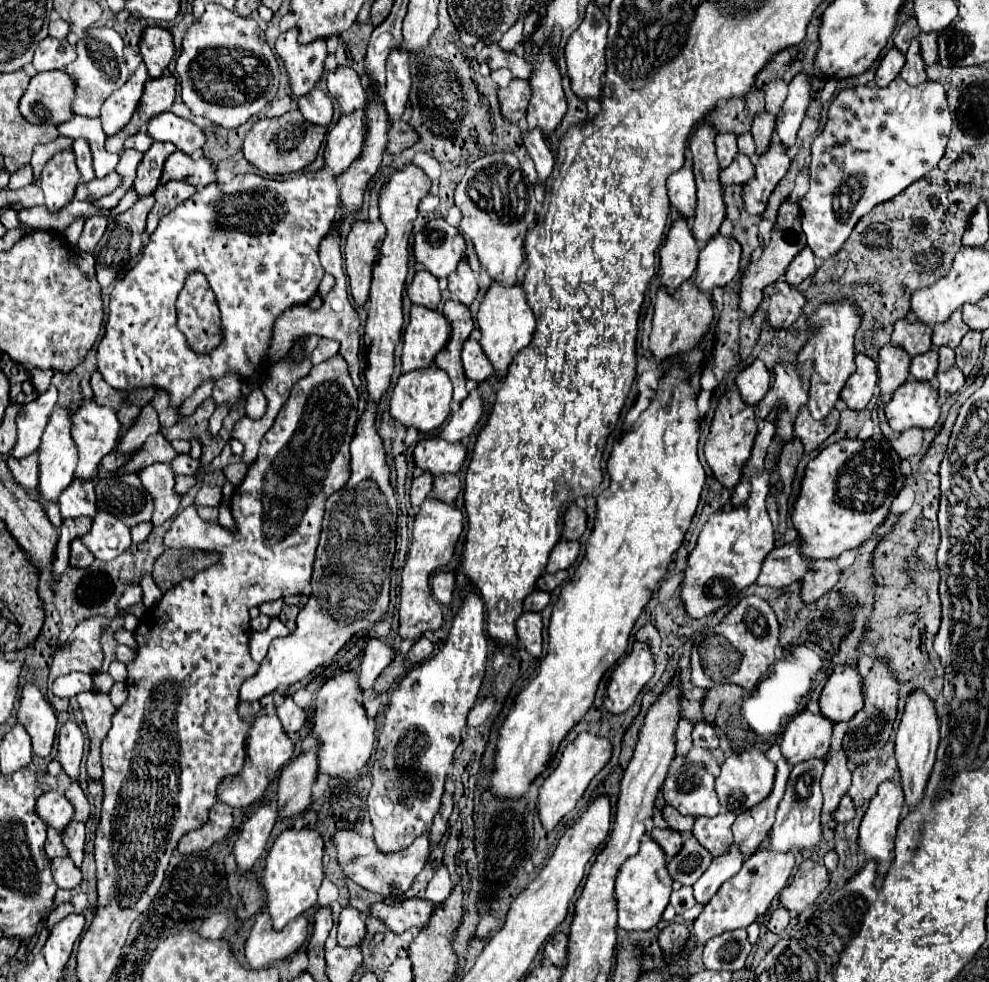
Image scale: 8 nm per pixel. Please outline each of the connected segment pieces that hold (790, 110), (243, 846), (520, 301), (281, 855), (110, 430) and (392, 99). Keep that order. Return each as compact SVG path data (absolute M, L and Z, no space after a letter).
M805 71L797 73L789 83L789 95L777 113L777 129L775 137L785 145L791 147L795 143L799 125L807 113L811 103L811 81Z
M267 803L261 805L249 821L245 821L241 835L235 843L235 859L239 871L249 871L253 863L261 857L277 819L279 819L277 807L273 803Z
M493 283L489 291L483 297L483 303L477 313L477 323L481 329L481 345L487 357L491 359L497 375L505 375L509 363L513 361L515 353L529 345L533 331L535 331L535 315L527 307L525 301L525 289L521 283L515 283L513 287L505 287L503 283Z
M285 829L267 853L263 871L263 885L267 891L267 907L273 919L273 927L279 931L291 919L303 915L317 903L317 891L323 881L323 839L313 829Z
M85 401L73 415L73 441L79 447L79 463L75 477L91 479L97 463L115 447L121 431L121 421L109 407Z
M391 51L387 59L387 85L381 95L381 101L387 109L389 121L401 119L407 103L409 103L409 87L411 87L411 75L409 75L409 53L405 51Z

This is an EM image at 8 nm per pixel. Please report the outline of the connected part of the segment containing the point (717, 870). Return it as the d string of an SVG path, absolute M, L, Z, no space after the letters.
M731 845L731 849L725 855L713 859L709 869L693 885L693 895L695 895L697 903L709 903L709 899L717 893L717 889L727 879L737 875L737 871L741 869L743 861L745 859L741 859L741 855L737 855L737 847L735 845Z

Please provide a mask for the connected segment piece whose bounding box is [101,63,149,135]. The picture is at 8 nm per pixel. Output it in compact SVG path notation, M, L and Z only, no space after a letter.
M141 63L137 71L127 79L127 83L107 99L107 103L101 109L101 123L107 135L115 135L129 123L131 115L135 113L141 101L143 85L147 79L149 79L147 67L145 63Z

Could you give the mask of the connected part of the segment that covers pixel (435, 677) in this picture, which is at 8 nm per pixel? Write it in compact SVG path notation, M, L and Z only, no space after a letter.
M467 593L445 647L429 661L413 667L391 695L385 725L377 733L375 763L371 767L373 787L367 811L375 827L375 843L383 853L395 853L429 831L439 811L447 771L461 743L467 713L473 707L487 663L485 607L477 593Z

